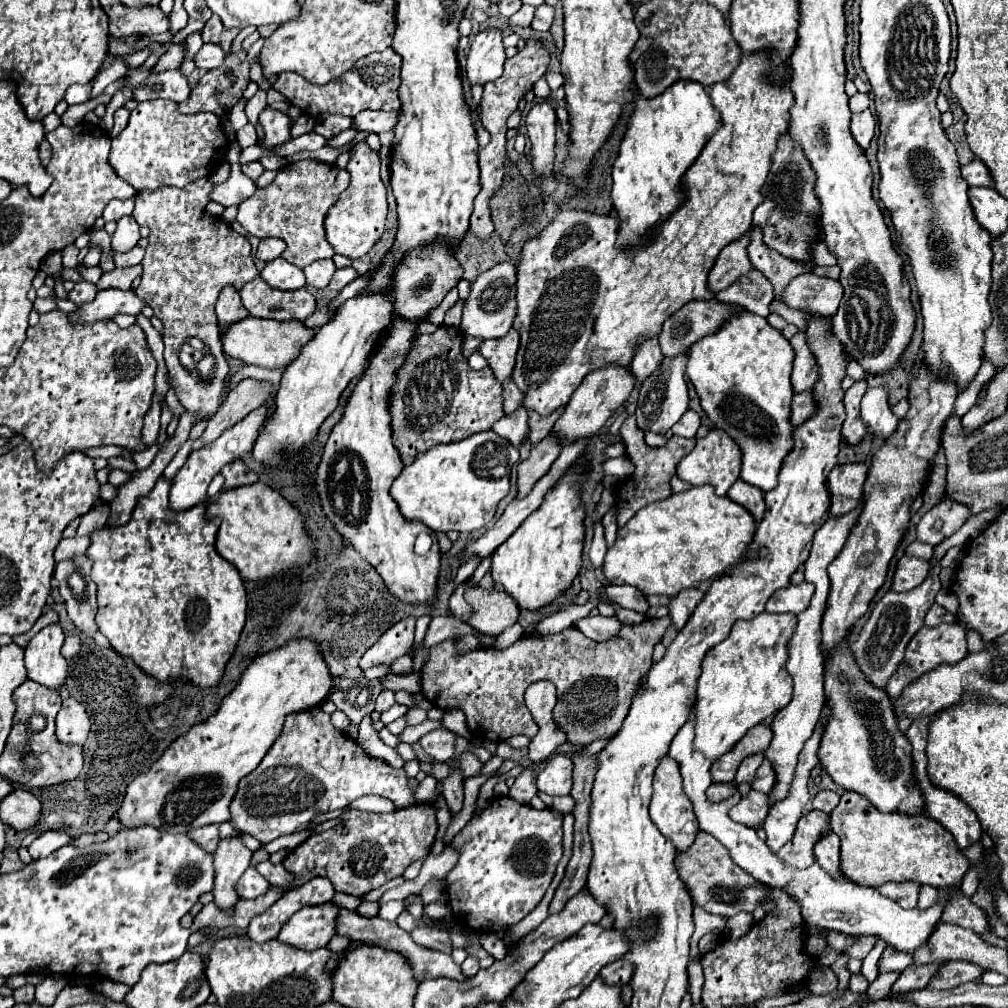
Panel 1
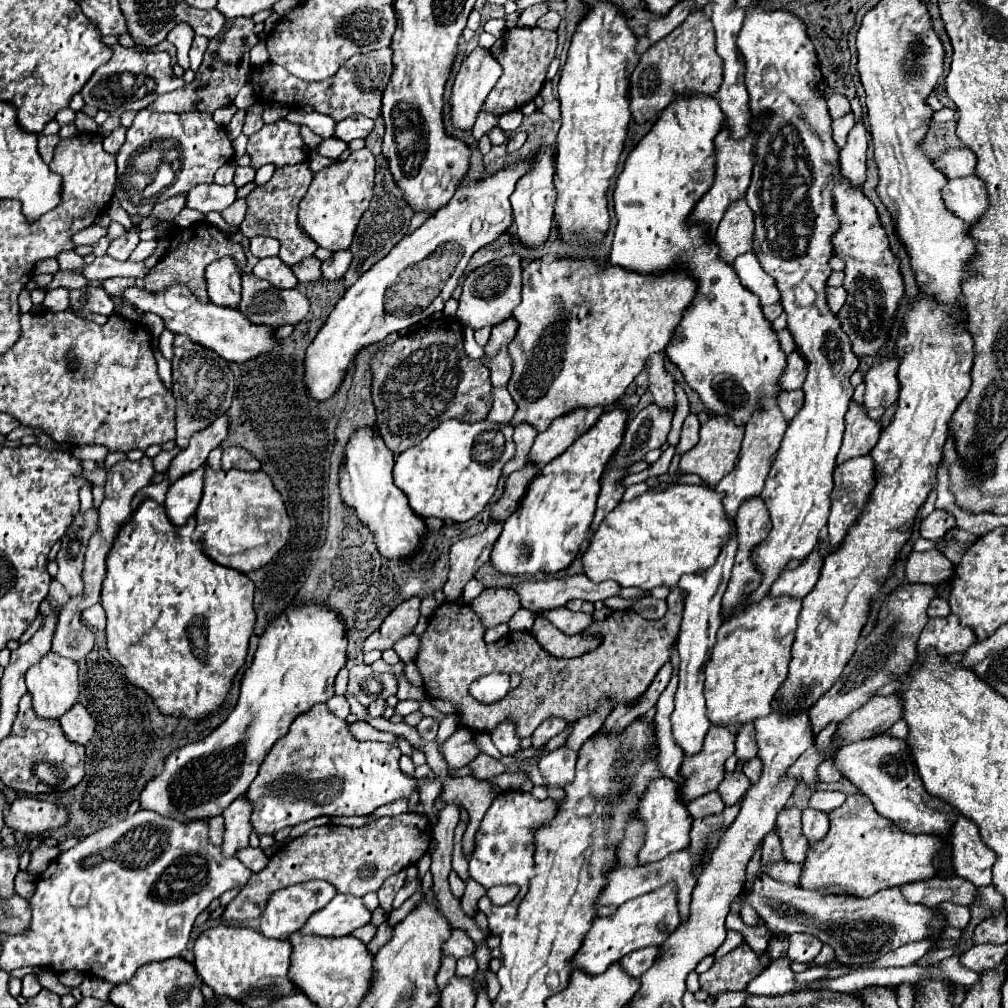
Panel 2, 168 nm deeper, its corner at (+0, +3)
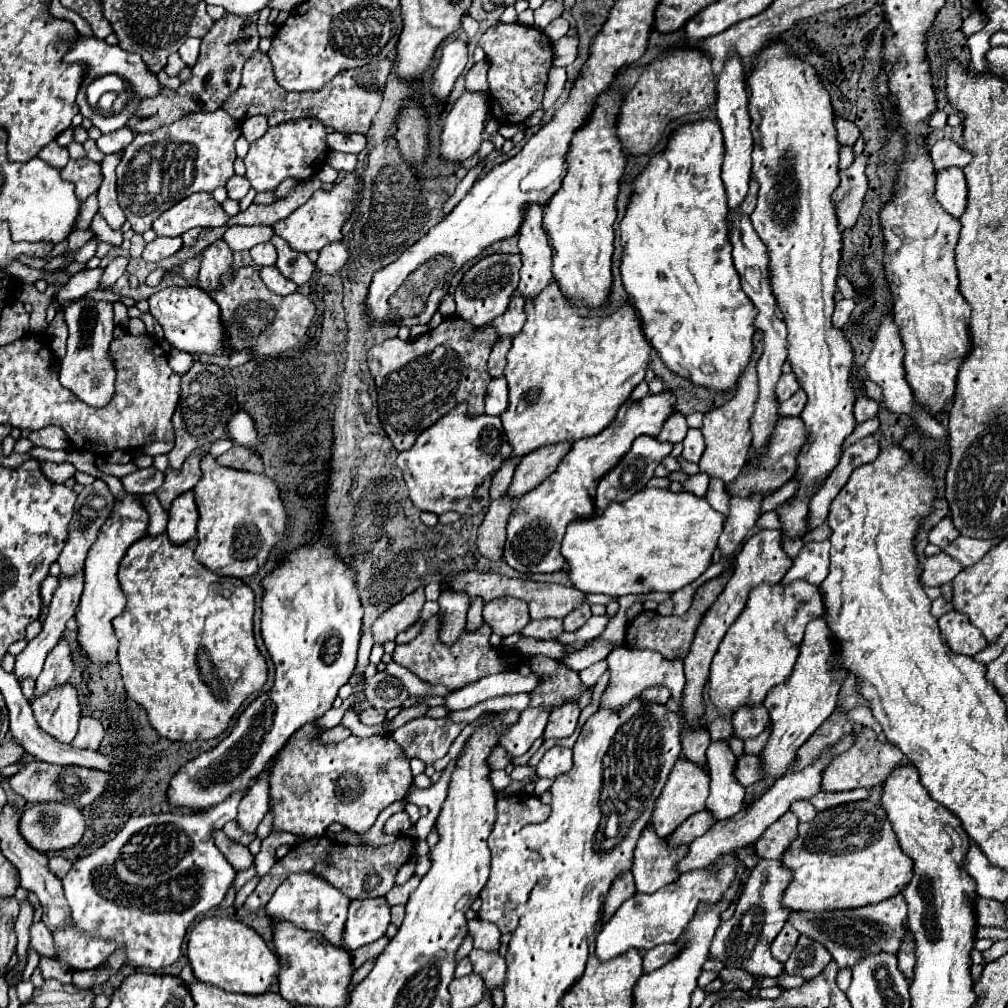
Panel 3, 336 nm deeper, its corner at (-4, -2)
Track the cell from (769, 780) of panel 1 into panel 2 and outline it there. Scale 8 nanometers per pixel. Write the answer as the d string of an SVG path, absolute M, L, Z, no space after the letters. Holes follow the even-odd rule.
M754 757L754 759L746 761L746 763L744 763L742 773L750 779L750 783L758 781L758 777L760 777L760 773L762 773L762 763L760 763L760 759L758 759L758 757Z

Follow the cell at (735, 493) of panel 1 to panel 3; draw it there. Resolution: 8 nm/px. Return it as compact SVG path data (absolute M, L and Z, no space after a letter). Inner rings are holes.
M760 530L758 534L754 534L752 538L746 540L742 552L736 556L736 566L734 566L734 574L728 580L726 588L722 590L722 594L716 598L716 602L710 606L708 614L702 618L692 648L688 652L688 656L684 658L684 672L686 672L686 688L684 688L684 700L682 706L686 710L686 718L692 724L702 724L704 718L704 706L702 706L702 688L708 680L708 666L716 654L718 644L722 642L726 630L736 622L736 618L742 614L746 602L748 602L748 594L752 588L756 588L758 584L766 582L766 584L778 584L786 570L792 566L792 560L786 556L786 552L782 550L782 536L780 530Z

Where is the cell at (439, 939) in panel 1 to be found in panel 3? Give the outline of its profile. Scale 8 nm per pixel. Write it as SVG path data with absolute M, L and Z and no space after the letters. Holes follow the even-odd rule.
M472 950L468 954L468 960L472 962L474 972L484 976L486 986L490 990L494 990L496 986L502 986L504 984L506 962L504 962L504 958L498 952L496 954L490 954L490 952L484 952L484 950Z

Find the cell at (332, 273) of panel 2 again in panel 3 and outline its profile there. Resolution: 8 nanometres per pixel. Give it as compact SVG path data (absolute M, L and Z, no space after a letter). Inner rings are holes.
M336 242L336 244L330 244L330 246L324 246L320 250L320 258L316 262L318 270L324 272L324 274L338 274L342 270L342 266L346 264L348 260L348 252L346 252L346 246L342 242Z

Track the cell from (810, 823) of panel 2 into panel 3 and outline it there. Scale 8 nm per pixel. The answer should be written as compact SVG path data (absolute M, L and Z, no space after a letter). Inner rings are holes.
M808 800L794 802L794 804L790 806L790 810L798 816L798 820L800 820L800 822L812 822L812 820L814 820L814 816L818 814L818 812L816 812L816 808L814 808Z

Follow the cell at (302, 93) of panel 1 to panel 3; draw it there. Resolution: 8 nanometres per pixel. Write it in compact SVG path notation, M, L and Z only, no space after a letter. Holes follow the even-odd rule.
M256 50L252 58L244 64L240 88L236 90L236 94L232 94L226 100L224 110L236 120L242 120L244 116L252 116L252 114L264 114L268 116L270 126L276 126L276 124L282 124L294 118L314 116L322 120L324 126L330 126L338 132L346 132L346 134L364 132L366 134L374 114L378 112L378 106L382 104L382 90L386 88L386 78L392 70L392 64L394 64L394 58L388 56L376 64L346 70L338 74L332 82L328 82L318 92L288 92L288 90L282 90L278 82L274 82L274 70L270 66L268 56Z

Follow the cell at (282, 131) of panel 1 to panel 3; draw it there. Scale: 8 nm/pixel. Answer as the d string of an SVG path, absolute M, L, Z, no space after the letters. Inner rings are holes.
M306 118L306 120L278 124L274 128L268 128L268 132L262 138L250 144L250 150L244 158L246 178L250 180L250 186L258 192L276 190L278 184L288 176L306 180L314 176L326 162L324 150L326 150L326 128L320 120Z

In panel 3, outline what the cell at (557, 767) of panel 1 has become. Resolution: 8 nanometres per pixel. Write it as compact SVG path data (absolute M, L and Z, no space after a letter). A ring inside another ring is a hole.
M554 746L550 748L540 764L536 766L536 772L540 778L558 778L562 774L568 774L572 770L572 750L570 748L564 748L564 746Z

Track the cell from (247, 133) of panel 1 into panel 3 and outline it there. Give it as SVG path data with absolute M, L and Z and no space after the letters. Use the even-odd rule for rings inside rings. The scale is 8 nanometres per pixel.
M258 114L258 116L250 116L242 122L242 136L248 140L248 142L254 142L256 138L264 136L268 130L268 118Z

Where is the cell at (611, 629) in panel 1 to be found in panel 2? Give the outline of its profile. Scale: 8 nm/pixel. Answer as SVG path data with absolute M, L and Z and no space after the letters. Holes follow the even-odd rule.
M566 607L542 613L542 617L548 619L554 627L558 627L566 635L582 633L592 623L592 617L588 613L574 613L570 609L566 609Z

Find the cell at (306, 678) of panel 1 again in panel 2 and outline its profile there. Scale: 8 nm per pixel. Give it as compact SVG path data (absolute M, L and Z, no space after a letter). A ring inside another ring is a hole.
M306 601L306 605L302 603L302 605L288 607L278 617L274 617L268 623L264 635L260 637L254 663L250 665L250 669L242 679L240 699L234 711L206 739L184 745L182 749L176 749L166 759L164 771L156 775L140 793L142 809L150 809L184 823L220 815L236 797L248 791L270 747L288 733L292 721L300 713L306 713L312 705L326 703L330 697L334 697L334 679L338 671L346 665L346 647L348 647L348 639L346 639L344 621L338 617L338 613L334 613L326 605L320 605L316 601Z

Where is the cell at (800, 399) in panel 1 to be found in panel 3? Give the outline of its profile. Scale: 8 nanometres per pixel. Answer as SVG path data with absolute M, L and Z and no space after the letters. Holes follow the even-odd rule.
M800 390L780 404L780 414L786 416L786 418L796 418L796 416L802 414L804 406L806 406L806 394Z

